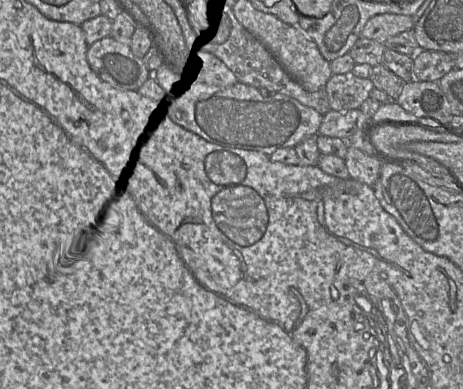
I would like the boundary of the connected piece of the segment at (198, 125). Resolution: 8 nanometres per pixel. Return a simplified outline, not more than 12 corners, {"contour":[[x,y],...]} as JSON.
{"contour":[[161,62],[159,98],[206,140],[271,156],[323,115],[242,82],[208,85]]}

